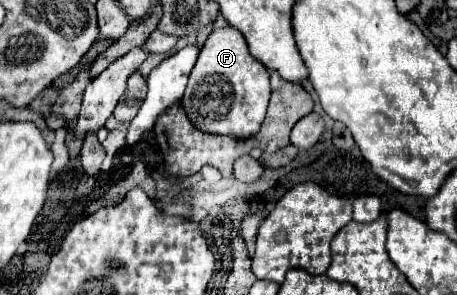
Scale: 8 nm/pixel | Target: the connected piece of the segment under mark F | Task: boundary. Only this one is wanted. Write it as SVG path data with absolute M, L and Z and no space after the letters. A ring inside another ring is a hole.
M232 26L216 28L200 50L182 98L182 108L188 120L206 134L250 138L258 134L266 118L268 100L268 68L248 52L246 40L240 32L236 32Z

